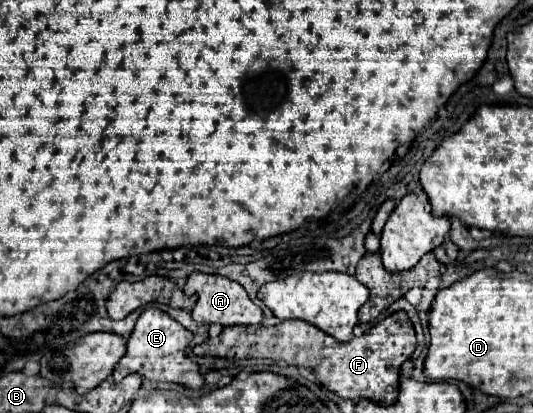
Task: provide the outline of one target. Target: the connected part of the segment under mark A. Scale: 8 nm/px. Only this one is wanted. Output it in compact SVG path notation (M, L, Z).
M194 271L186 285L184 293L196 293L198 301L192 309L192 319L198 323L220 323L220 325L258 325L262 321L262 309L246 295L244 287L240 283L234 283L232 279L226 279L222 275L208 275Z

